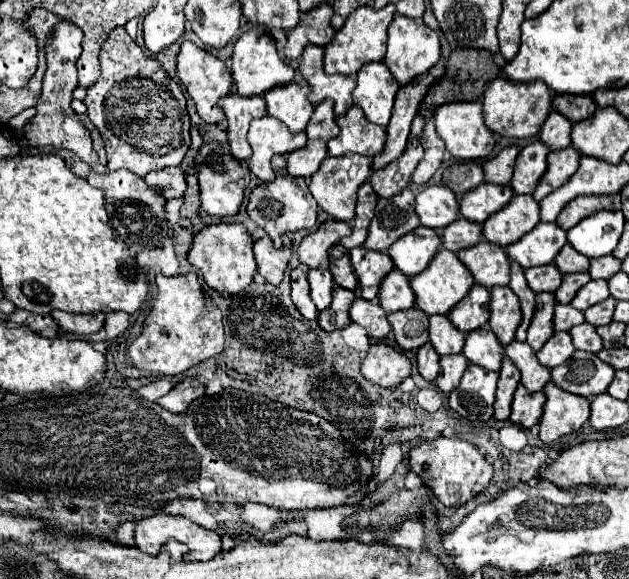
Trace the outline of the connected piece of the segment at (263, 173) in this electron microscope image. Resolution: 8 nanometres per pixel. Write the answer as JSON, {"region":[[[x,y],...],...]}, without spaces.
{"region":[[[264,116],[258,120],[252,120],[248,130],[248,142],[252,146],[252,158],[250,158],[250,170],[262,180],[272,182],[274,172],[270,166],[270,160],[274,154],[290,154],[298,148],[306,146],[306,134],[294,134],[284,126],[280,120],[272,116]]]}

